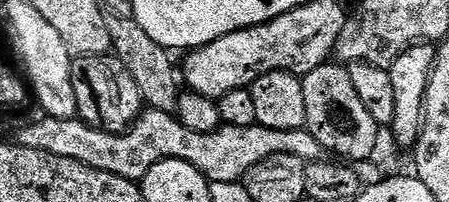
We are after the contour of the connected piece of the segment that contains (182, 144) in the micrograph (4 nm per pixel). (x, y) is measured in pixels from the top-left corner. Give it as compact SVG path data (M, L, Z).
M145 108L138 120L124 133L107 133L101 129L91 129L79 119L54 119L47 115L41 121L28 125L18 137L19 144L34 151L46 151L46 155L58 155L62 159L74 159L86 167L118 175L122 179L140 183L154 167L163 161L178 159L198 167L209 183L243 182L244 177L258 163L274 155L294 155L305 163L323 161L324 149L310 135L307 128L294 131L274 131L270 127L254 124L250 127L230 127L221 124L214 131L190 131L182 127L180 120L171 113Z

